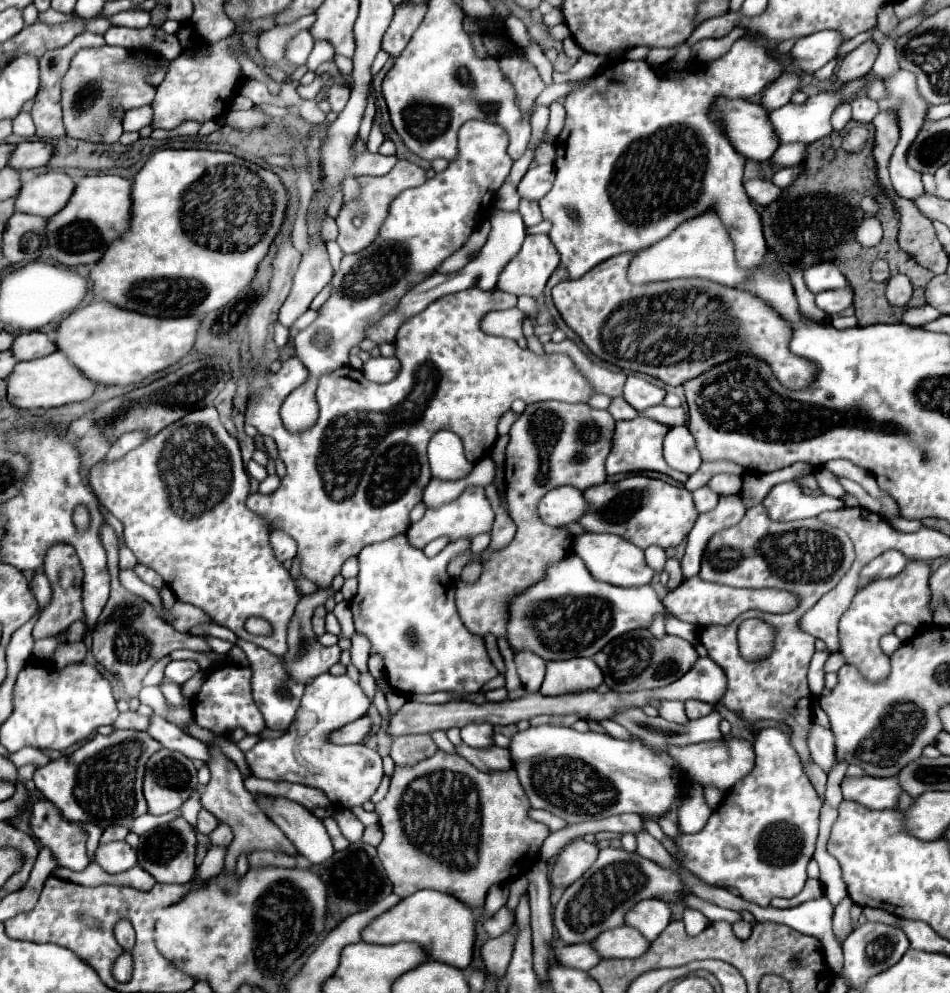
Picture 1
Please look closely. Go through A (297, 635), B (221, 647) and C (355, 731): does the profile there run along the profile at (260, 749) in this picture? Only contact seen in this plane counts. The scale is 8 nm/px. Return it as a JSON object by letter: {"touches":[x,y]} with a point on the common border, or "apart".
{"A":{"touches":[316,677]},"B":"apart","C":{"touches":[340,727]}}

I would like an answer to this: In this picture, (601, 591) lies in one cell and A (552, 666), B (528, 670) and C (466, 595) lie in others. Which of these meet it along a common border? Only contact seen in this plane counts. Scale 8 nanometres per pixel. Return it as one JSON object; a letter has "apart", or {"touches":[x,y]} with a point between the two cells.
{"A":{"touches":[568,657]},"B":{"touches":[531,651]},"C":{"touches":[530,587]}}

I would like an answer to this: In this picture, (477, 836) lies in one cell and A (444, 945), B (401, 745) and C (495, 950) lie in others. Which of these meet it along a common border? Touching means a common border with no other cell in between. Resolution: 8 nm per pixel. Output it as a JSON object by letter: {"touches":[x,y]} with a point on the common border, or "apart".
{"A":{"touches":[443,893]},"B":{"touches":[418,761]},"C":"apart"}

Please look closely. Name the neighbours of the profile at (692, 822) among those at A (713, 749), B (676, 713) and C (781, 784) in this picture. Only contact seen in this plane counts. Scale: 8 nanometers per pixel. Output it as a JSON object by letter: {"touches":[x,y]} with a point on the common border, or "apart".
{"A":{"touches":[696,782]},"B":"apart","C":{"touches":[700,829]}}

